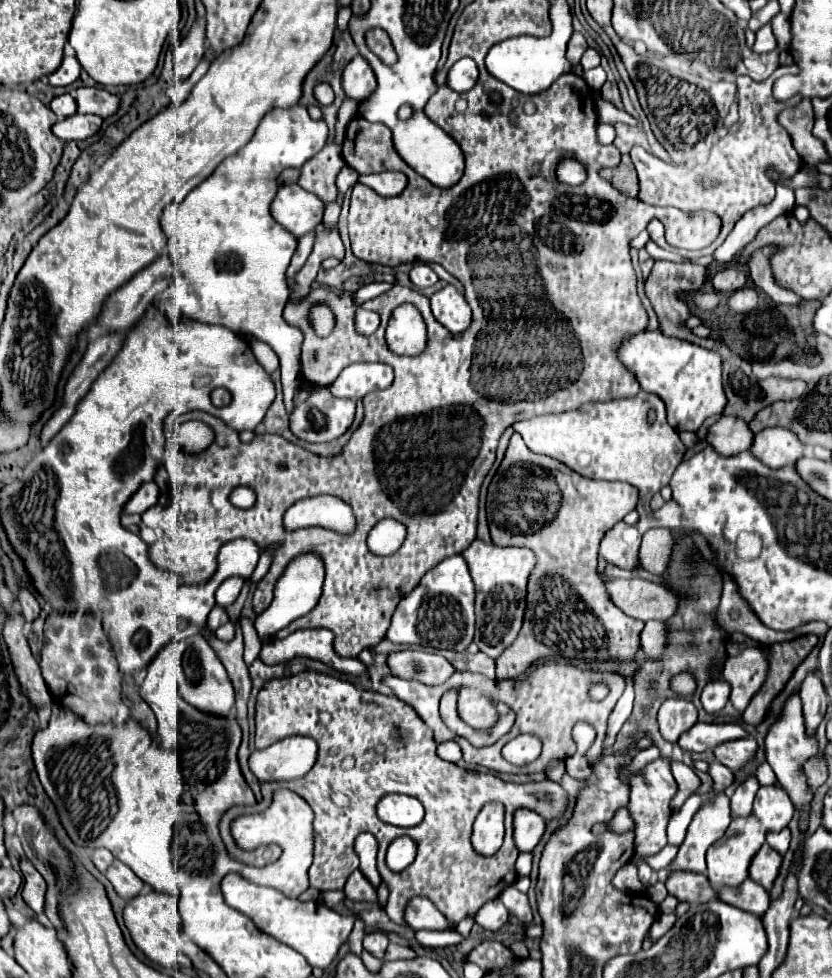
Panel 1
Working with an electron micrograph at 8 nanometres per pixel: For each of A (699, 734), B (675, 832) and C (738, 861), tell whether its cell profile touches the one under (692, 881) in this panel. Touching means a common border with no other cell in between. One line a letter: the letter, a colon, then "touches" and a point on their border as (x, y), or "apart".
A: apart
B: apart
C: touches (708, 880)

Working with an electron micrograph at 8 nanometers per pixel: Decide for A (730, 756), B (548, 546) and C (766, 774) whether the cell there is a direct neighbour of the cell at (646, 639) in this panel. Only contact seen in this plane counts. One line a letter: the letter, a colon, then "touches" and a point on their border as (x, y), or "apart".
A: apart
B: touches (639, 637)
C: apart

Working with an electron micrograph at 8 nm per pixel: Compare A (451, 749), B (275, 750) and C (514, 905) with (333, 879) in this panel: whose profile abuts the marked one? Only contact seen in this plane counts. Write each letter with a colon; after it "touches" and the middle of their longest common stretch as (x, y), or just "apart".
A: touches (442, 757)
B: touches (286, 737)
C: touches (504, 889)

